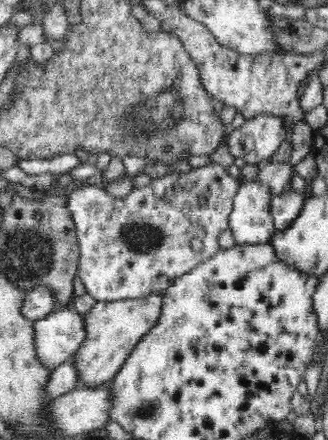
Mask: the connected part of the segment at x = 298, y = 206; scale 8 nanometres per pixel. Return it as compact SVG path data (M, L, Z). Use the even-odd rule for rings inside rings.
M292 191L280 196L274 196L272 201L272 216L277 232L284 232L300 216L302 207L309 199L309 193Z

